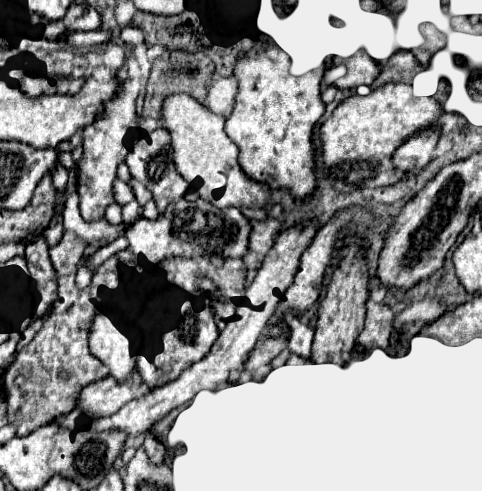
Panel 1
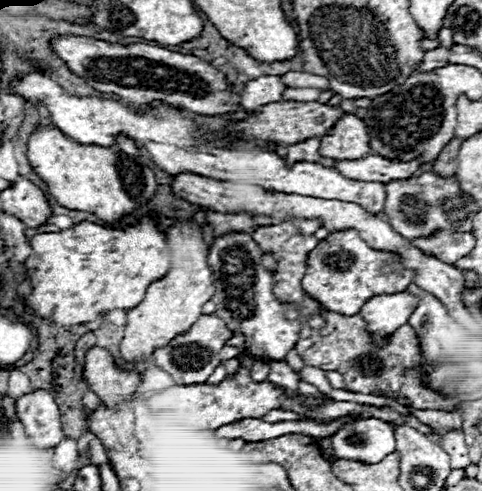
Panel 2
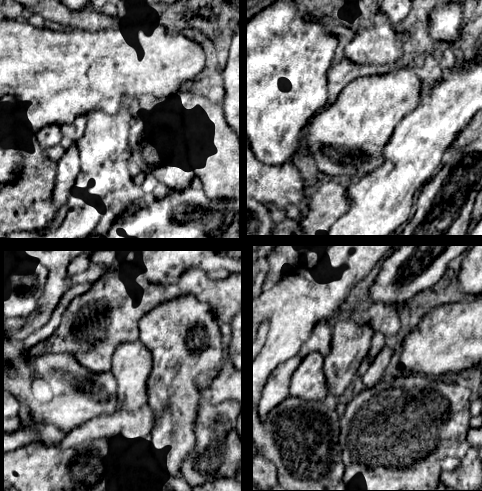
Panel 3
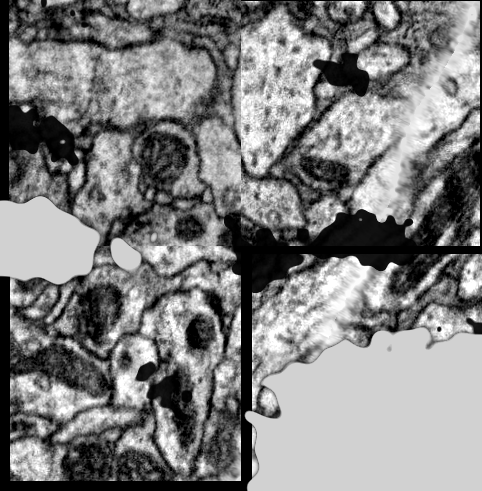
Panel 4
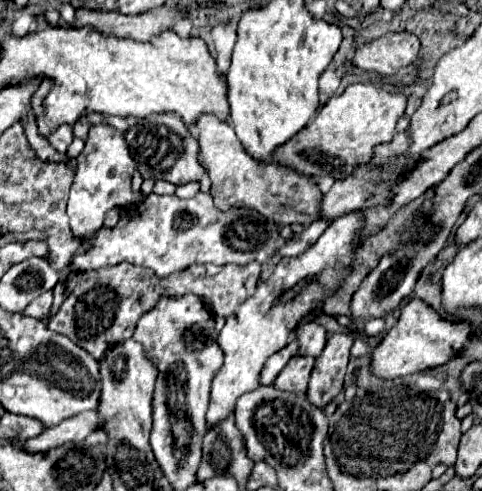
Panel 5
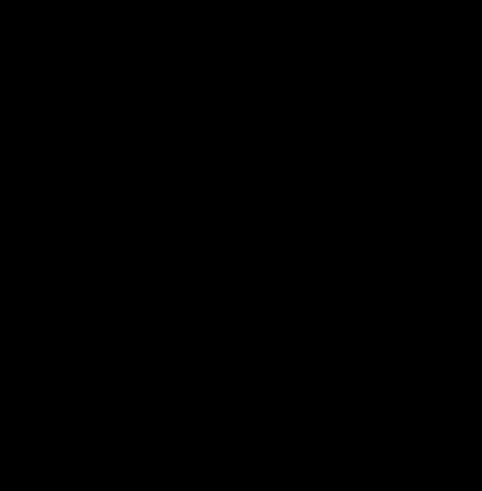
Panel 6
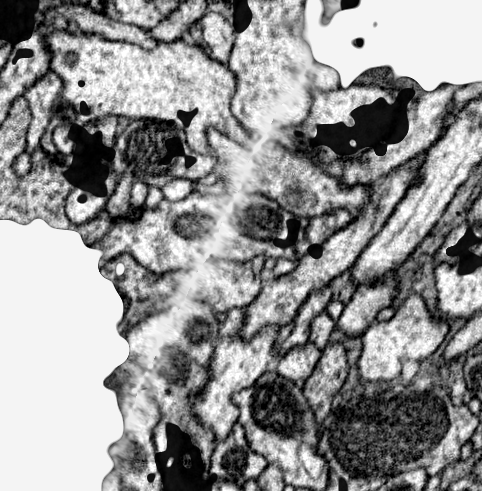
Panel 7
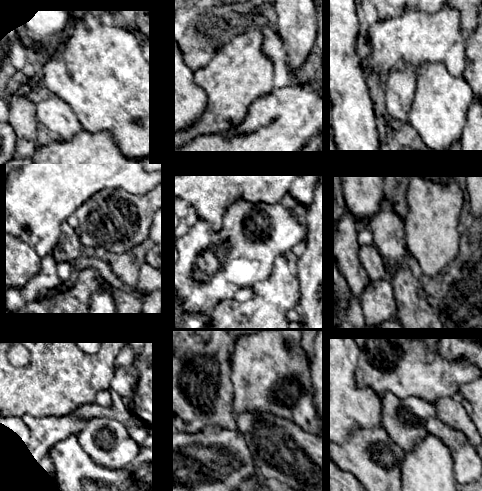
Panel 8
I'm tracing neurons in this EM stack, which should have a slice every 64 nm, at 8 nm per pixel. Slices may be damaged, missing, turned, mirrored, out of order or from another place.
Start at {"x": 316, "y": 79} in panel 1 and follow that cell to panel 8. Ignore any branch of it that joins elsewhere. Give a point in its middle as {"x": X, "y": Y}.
{"x": 102, "y": 74}

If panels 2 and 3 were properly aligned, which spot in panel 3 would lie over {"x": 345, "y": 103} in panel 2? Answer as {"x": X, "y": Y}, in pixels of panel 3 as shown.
{"x": 345, "y": 394}

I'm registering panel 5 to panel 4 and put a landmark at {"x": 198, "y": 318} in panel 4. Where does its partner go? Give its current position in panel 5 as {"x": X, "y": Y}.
{"x": 192, "y": 321}

